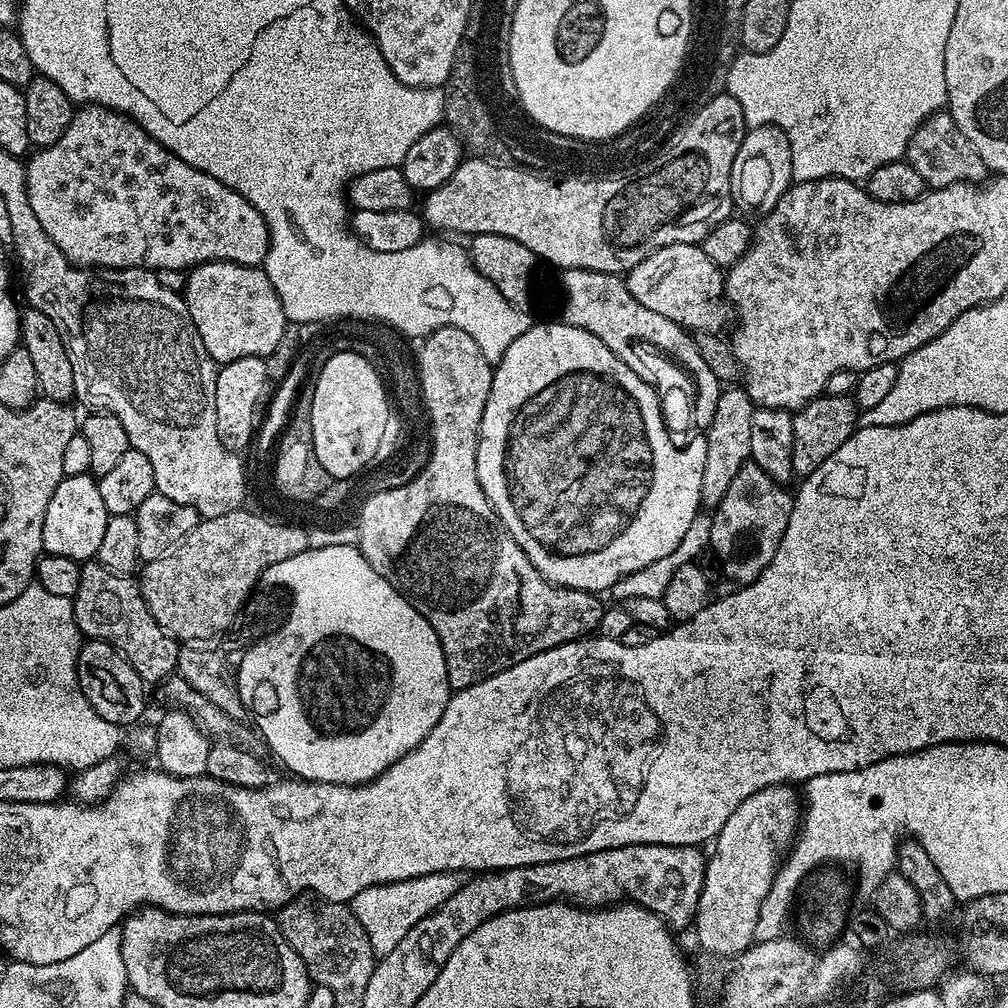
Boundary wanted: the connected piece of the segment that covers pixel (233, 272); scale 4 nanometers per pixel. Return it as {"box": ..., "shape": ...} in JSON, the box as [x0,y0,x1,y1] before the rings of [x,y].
{"box":[182,260,290,365],"shape":[[[221,260],[197,264],[187,273],[187,280],[182,285],[182,295],[188,304],[190,318],[198,330],[198,338],[202,338],[206,354],[210,354],[210,358],[215,360],[217,365],[229,364],[247,356],[271,357],[271,352],[284,340],[284,327],[289,327],[290,324],[284,317],[282,302],[270,278],[260,266],[247,268],[241,264],[231,264]]]}

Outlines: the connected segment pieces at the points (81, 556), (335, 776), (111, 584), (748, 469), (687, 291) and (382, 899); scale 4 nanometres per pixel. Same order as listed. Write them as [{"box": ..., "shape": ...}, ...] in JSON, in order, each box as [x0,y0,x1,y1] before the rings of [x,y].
[{"box":[42,475,108,562],"shape":[[[91,475],[65,476],[58,482],[54,498],[50,498],[50,506],[46,506],[46,518],[42,522],[44,552],[62,554],[62,558],[81,562],[91,561],[98,546],[102,546],[108,518],[102,494],[98,494],[98,483]]]},{"box":[235,544,450,784],"shape":[[[355,544],[346,546],[309,546],[302,554],[294,554],[294,558],[286,558],[286,562],[274,562],[260,575],[260,580],[252,589],[238,617],[240,640],[244,643],[244,657],[240,660],[240,668],[235,669],[238,694],[244,707],[248,709],[255,727],[258,729],[269,753],[273,752],[293,777],[327,784],[365,784],[380,776],[398,758],[402,758],[410,750],[414,750],[434,730],[438,718],[442,718],[442,710],[446,710],[446,702],[450,695],[448,675],[446,674],[446,658],[442,654],[442,646],[438,642],[438,634],[414,610],[414,606],[386,578],[382,578],[368,565],[366,558]]]},{"box":[71,562,181,685],"shape":[[[99,562],[85,563],[80,570],[78,594],[71,601],[81,637],[114,646],[114,650],[134,666],[145,685],[159,685],[176,672],[181,645],[176,637],[158,626],[154,614],[150,614],[146,606],[139,583],[132,576],[112,572]]]},{"box":[708,462,794,586],"shape":[[[751,462],[742,466],[738,470],[730,486],[726,490],[726,498],[711,513],[710,523],[708,525],[708,542],[711,551],[722,565],[722,572],[725,577],[733,579],[739,586],[752,584],[770,566],[774,554],[778,550],[778,542],[782,542],[782,534],[790,522],[790,510],[794,499],[791,491],[783,484],[779,484],[762,466]]]},{"box":[626,244,734,334],"shape":[[[671,244],[654,250],[654,254],[650,254],[642,262],[638,262],[638,266],[634,266],[626,273],[626,283],[630,294],[634,294],[634,298],[638,298],[638,302],[642,302],[642,306],[678,322],[693,334],[702,332],[720,334],[725,331],[723,328],[728,323],[728,327],[733,323],[734,309],[728,303],[725,273],[722,271],[721,265],[714,263],[704,253],[700,244]]]},{"box":[350,872,462,957],"shape":[[[435,872],[418,878],[410,878],[402,882],[390,882],[389,884],[375,884],[362,894],[358,894],[350,902],[352,913],[362,922],[362,930],[366,930],[366,938],[370,938],[370,946],[377,957],[390,954],[410,929],[422,918],[429,916],[450,894],[454,894],[462,883],[461,877],[455,872]]]}]

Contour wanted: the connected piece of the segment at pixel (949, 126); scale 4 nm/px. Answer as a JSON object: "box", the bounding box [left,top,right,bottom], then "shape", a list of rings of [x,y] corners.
{"box":[906,110,989,189],"shape":[[[946,110],[936,112],[920,123],[908,143],[906,159],[910,166],[914,166],[914,170],[918,170],[918,174],[922,174],[929,189],[980,182],[989,175],[988,167],[984,165],[982,158],[978,158],[978,150],[970,146],[966,134],[958,130],[954,118]]]}

